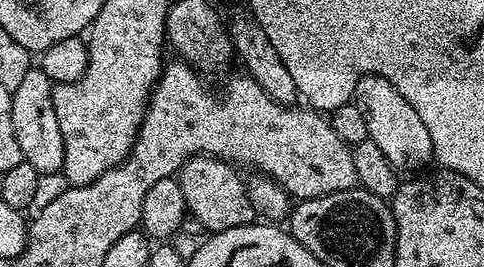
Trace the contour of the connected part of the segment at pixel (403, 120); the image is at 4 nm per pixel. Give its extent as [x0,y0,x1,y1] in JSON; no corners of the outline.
[353,73,434,171]

